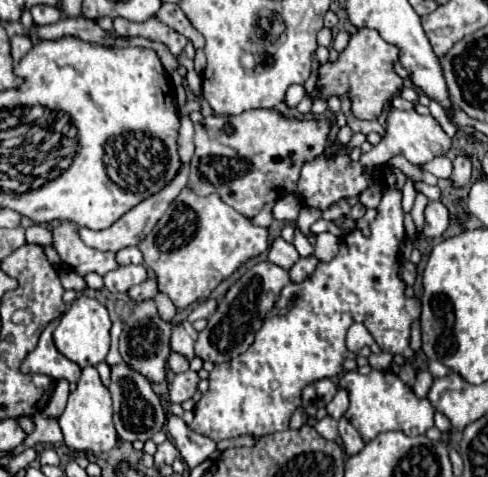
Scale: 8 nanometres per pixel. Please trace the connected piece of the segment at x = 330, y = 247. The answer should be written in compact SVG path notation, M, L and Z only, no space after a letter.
M324 232L324 234L318 234L316 236L316 244L314 244L314 256L318 260L332 260L338 252L338 244L340 244L340 238L330 234L330 232Z

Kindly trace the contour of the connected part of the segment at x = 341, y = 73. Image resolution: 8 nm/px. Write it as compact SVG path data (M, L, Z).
M358 28L356 34L350 36L348 46L340 52L336 62L326 62L318 68L318 80L316 88L308 92L312 100L316 98L342 98L344 94L350 96L352 102L352 114L358 120L376 120L384 106L390 104L392 96L396 96L404 88L404 80L394 72L394 64L400 60L398 48L384 42L382 36L372 28Z

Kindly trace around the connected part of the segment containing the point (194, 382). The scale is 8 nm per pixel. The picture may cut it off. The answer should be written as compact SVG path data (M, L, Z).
M188 370L188 372L182 372L182 374L176 374L174 380L170 382L168 386L168 392L170 392L170 402L172 404L182 404L186 402L188 398L192 398L192 394L196 392L196 386L198 386L198 374Z

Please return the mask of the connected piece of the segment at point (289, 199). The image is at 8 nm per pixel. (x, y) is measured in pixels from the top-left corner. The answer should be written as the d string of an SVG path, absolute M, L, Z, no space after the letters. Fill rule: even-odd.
M286 194L286 196L276 200L276 204L272 208L272 216L280 221L295 221L298 208L300 206L296 202L296 196L294 194Z

